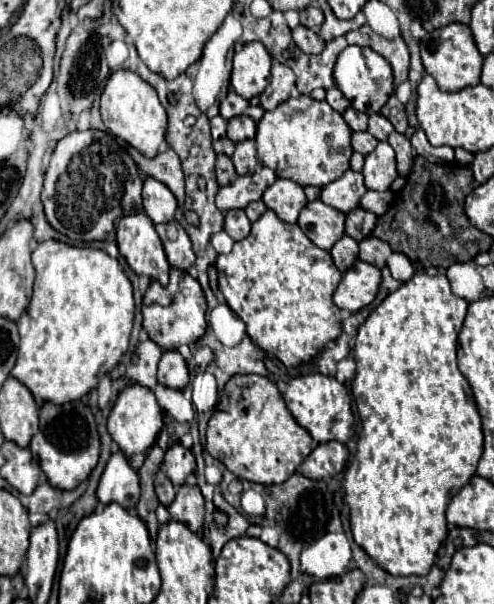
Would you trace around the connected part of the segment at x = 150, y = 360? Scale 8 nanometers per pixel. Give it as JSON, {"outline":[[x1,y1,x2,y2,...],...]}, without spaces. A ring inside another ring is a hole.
{"outline":[[150,339,142,341,132,355,130,365,126,367,124,379,128,383,138,383,142,387,154,389,156,387,156,367,158,367,160,357,162,357,162,349,154,341]]}

